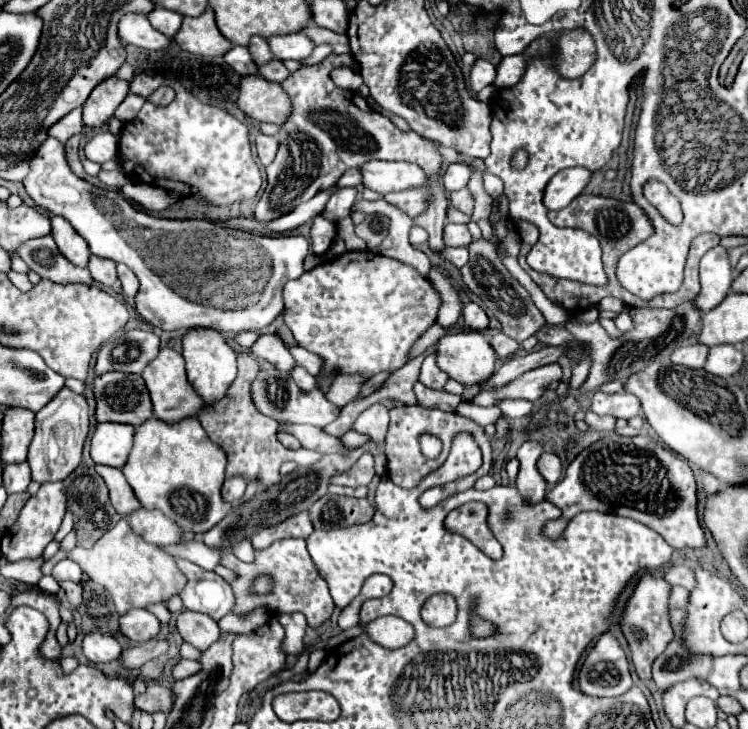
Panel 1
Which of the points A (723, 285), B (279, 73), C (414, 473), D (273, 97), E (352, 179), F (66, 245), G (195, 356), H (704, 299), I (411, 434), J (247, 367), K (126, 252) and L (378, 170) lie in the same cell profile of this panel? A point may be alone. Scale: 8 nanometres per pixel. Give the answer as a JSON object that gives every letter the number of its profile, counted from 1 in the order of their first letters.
{"A":1,"B":2,"C":3,"D":4,"E":5,"F":6,"G":7,"H":1,"I":3,"J":8,"K":9,"L":10}

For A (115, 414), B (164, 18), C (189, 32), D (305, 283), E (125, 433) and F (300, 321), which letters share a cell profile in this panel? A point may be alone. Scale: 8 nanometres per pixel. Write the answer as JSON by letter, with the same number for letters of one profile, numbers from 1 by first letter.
{"A":1,"B":2,"C":3,"D":4,"E":5,"F":4}

